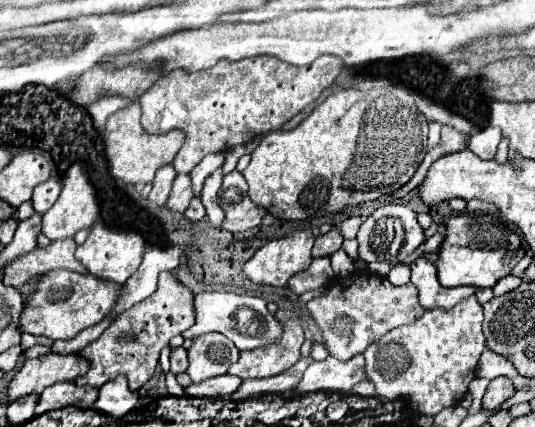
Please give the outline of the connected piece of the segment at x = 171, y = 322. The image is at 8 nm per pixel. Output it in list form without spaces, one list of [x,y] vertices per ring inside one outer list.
[[[161,273],[157,291],[151,297],[123,311],[103,331],[103,335],[97,341],[93,341],[81,351],[83,357],[91,361],[91,369],[83,377],[75,379],[75,383],[101,387],[107,381],[113,381],[117,375],[127,375],[131,389],[139,389],[151,379],[161,349],[171,341],[171,337],[183,333],[193,323],[195,323],[195,315],[193,315],[191,289],[177,283],[169,273]]]

